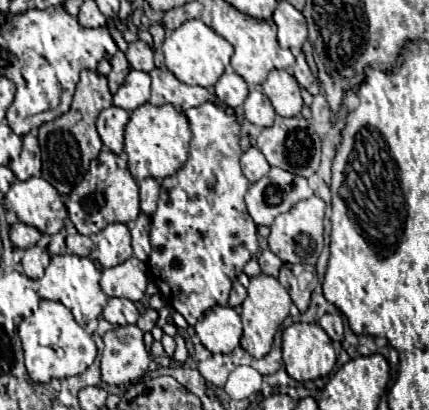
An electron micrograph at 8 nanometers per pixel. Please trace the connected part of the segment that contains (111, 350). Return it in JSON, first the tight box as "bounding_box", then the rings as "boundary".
{"bounding_box":[101,326,151,386],"boundary":[[[119,326],[103,336],[105,350],[101,354],[101,378],[109,386],[121,386],[137,382],[149,368],[151,356],[143,344],[143,332],[137,326]]]}

